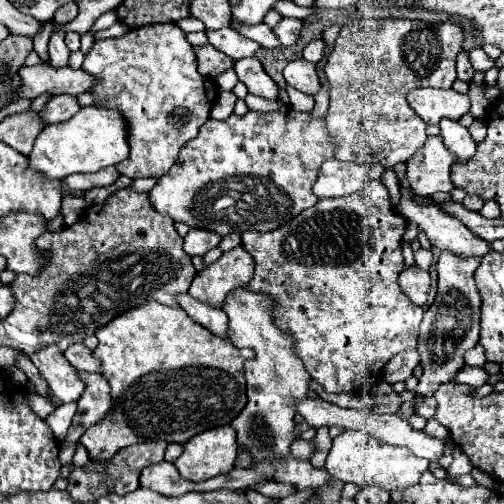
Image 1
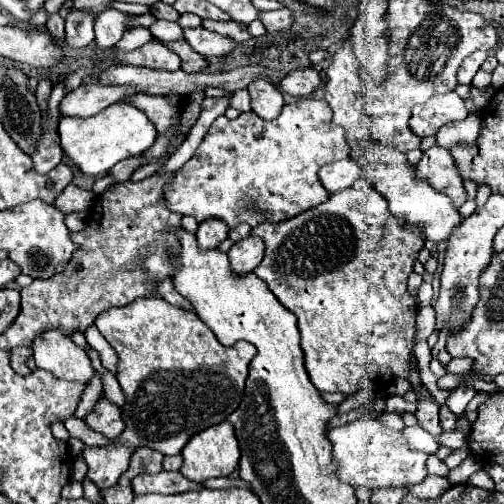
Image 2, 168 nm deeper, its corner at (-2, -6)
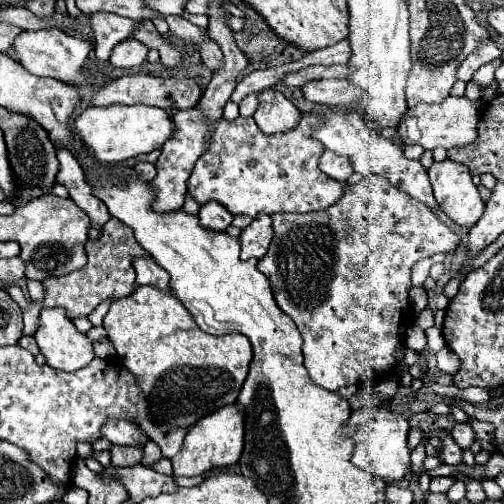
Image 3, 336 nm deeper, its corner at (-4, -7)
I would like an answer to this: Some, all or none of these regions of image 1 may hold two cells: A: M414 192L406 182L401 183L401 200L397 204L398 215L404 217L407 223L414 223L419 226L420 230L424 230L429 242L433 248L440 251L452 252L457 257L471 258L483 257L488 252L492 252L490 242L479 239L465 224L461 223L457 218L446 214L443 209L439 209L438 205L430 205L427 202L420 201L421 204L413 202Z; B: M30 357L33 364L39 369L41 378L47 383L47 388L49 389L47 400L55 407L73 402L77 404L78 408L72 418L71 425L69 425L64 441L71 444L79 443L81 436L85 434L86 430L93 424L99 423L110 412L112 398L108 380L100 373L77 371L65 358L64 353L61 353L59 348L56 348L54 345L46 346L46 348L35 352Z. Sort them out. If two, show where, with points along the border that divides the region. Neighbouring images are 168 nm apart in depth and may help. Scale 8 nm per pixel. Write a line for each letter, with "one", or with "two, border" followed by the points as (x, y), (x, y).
A: one
B: two, border (78, 371), (77, 375), (85, 385), (76, 403)

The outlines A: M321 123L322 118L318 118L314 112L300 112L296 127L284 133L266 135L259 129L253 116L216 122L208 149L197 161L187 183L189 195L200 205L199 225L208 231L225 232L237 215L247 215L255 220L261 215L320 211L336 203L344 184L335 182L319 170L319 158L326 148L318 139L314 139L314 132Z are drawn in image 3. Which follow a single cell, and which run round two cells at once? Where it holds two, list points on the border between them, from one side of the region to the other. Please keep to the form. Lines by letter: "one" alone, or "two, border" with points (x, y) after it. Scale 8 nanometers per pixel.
A: two, border (200, 206), (205, 202), (215, 201), (222, 204), (234, 215)

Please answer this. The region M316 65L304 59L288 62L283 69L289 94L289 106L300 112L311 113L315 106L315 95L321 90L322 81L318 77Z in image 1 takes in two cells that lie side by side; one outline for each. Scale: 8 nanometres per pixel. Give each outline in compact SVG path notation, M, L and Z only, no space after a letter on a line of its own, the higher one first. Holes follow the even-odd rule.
M297 59L285 65L283 77L288 86L292 86L304 95L315 97L323 86L316 68L316 65L310 61Z
M292 86L286 87L286 92L289 94L289 106L297 109L300 112L311 113L315 106L314 96L304 95L303 93L295 90Z

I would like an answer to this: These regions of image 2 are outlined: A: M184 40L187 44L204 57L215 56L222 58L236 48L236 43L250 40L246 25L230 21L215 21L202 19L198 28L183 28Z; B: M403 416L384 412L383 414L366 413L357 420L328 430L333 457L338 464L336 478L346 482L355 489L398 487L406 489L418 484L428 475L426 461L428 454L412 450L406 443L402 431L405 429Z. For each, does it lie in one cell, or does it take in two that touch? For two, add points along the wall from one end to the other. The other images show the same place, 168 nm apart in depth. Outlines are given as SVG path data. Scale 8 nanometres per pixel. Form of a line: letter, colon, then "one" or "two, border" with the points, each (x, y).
A: two, border (201, 27), (226, 35), (236, 42)
B: two, border (377, 415), (380, 421), (392, 429), (401, 432)

